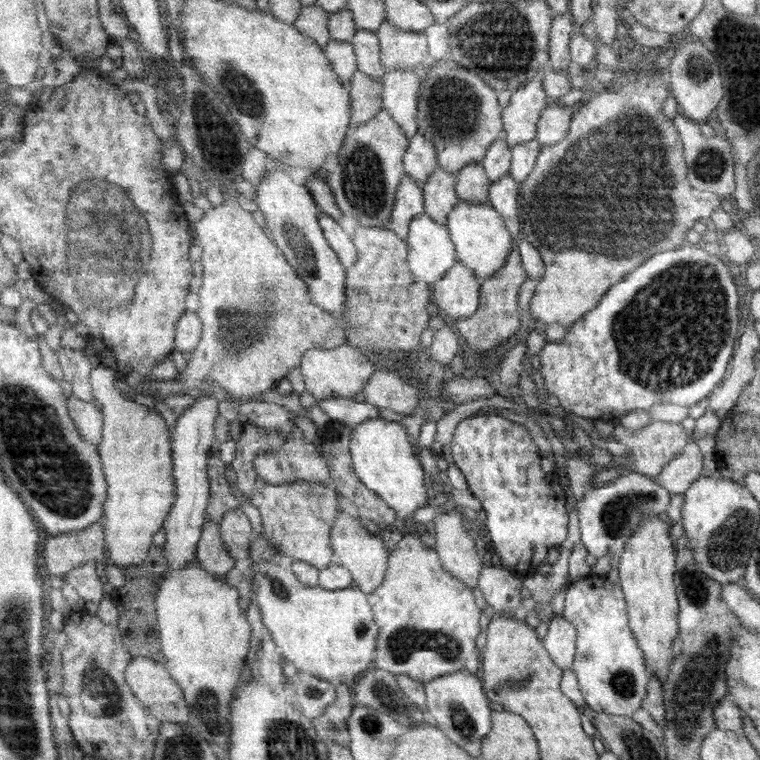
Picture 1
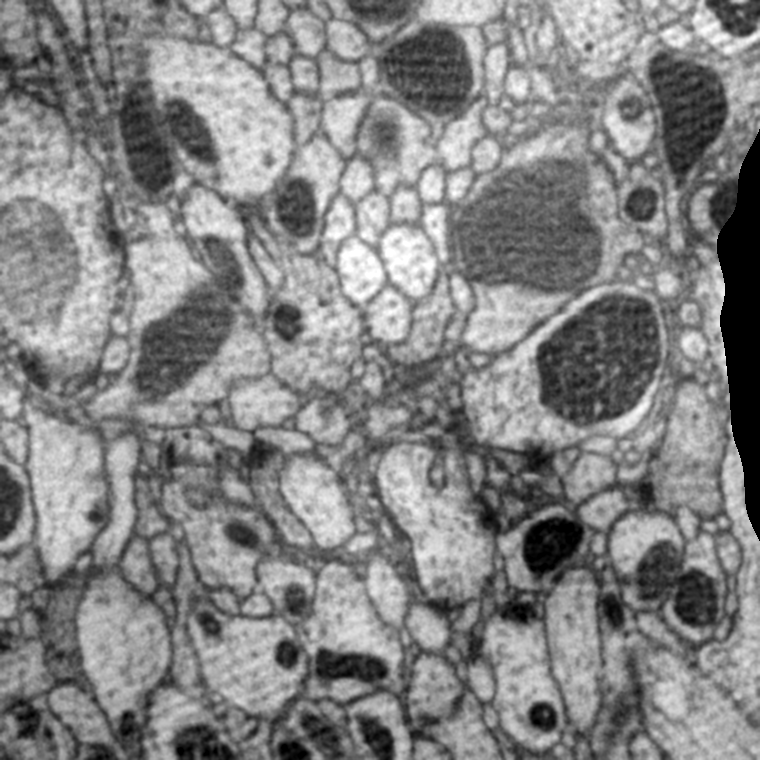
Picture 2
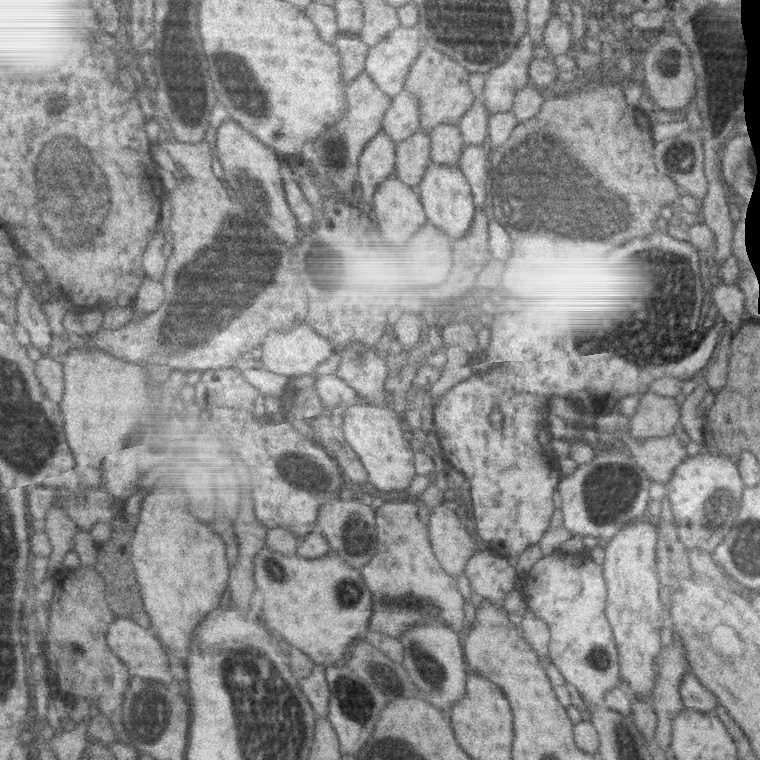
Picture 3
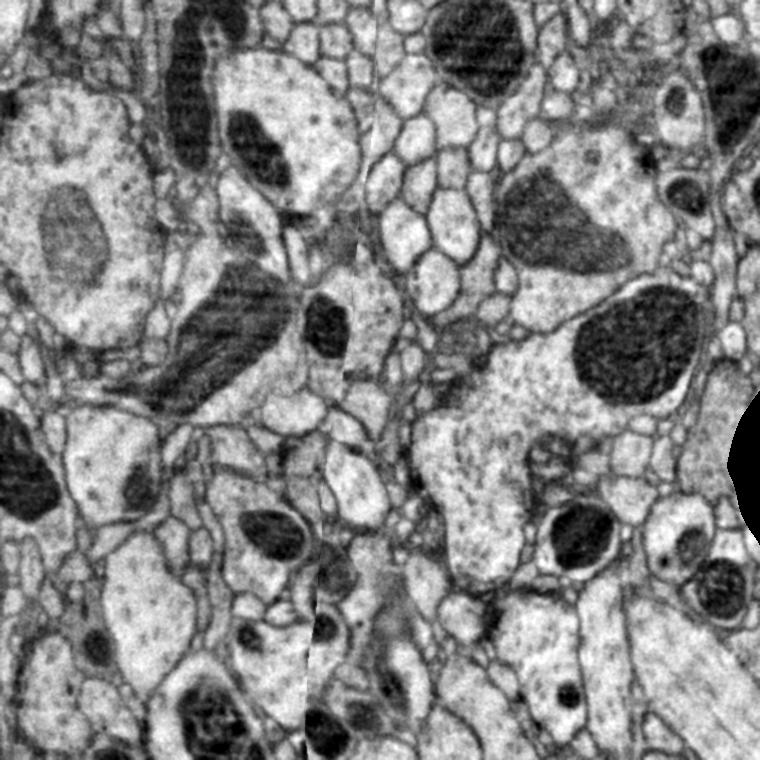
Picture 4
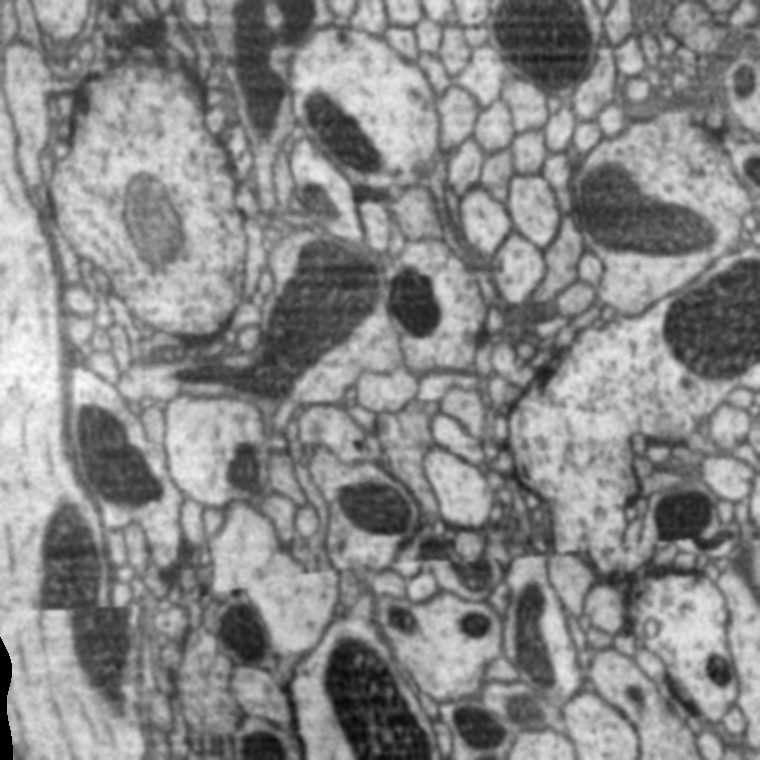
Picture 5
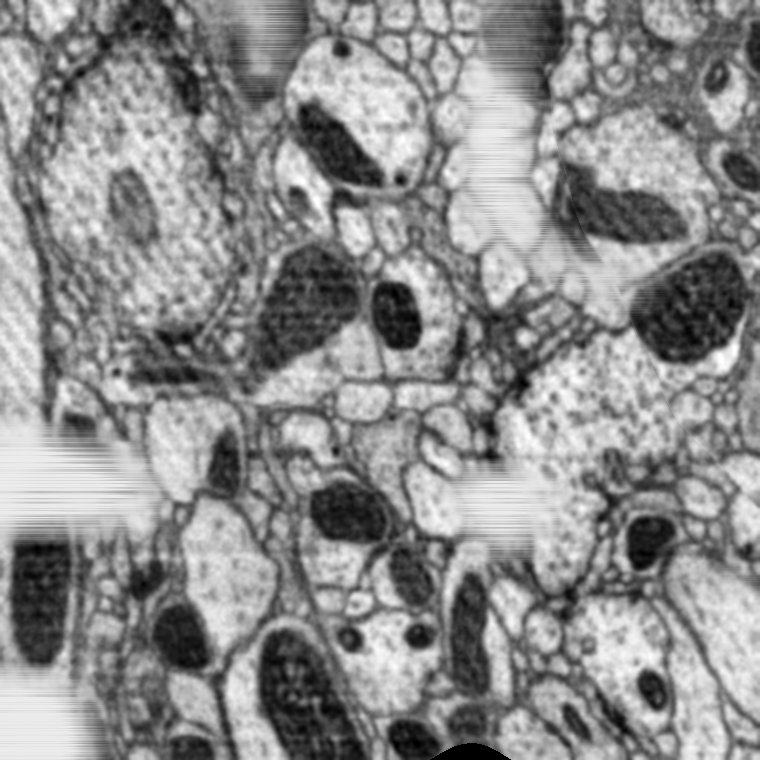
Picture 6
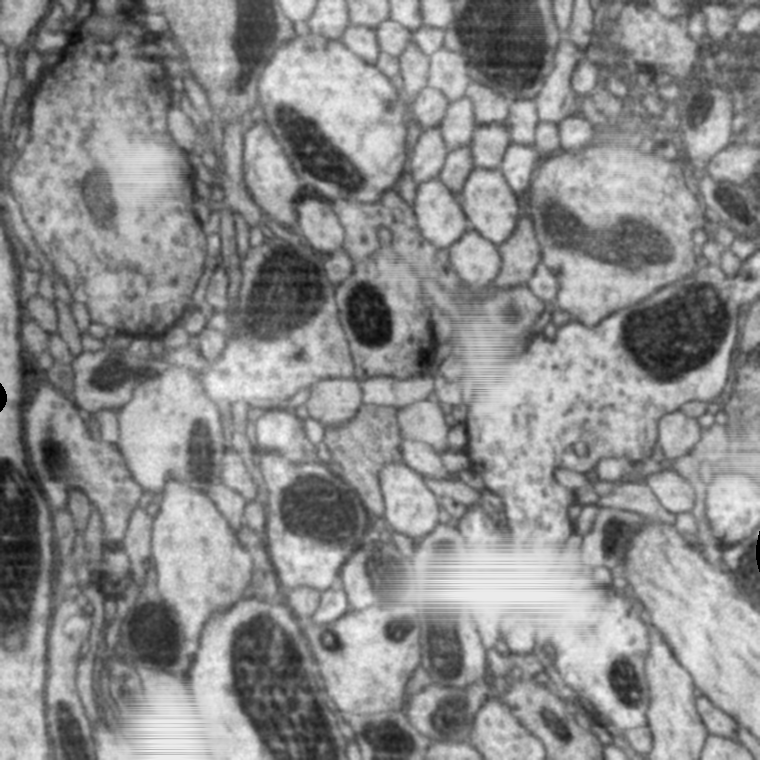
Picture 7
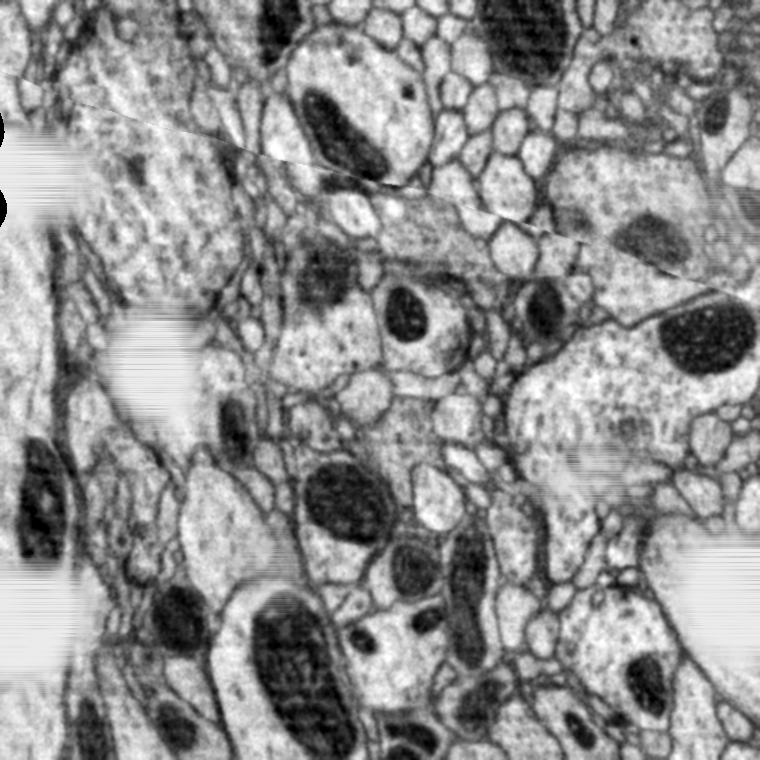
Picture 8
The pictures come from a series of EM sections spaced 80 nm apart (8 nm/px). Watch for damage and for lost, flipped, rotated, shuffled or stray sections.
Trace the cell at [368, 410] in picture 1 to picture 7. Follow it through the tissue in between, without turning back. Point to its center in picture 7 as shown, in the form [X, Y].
[418, 455]

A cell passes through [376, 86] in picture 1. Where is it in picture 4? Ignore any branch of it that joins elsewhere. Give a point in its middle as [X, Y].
[366, 107]

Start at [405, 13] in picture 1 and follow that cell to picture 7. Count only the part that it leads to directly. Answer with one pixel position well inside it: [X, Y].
[439, 10]

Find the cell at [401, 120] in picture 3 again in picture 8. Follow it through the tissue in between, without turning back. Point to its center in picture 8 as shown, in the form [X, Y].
[482, 111]

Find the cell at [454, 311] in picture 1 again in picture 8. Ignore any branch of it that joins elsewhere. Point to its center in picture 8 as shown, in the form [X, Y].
[515, 251]

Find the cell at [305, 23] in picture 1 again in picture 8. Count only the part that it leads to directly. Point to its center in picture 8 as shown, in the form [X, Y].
[353, 2]

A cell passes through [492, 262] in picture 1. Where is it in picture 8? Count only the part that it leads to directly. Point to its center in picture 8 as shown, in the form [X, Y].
[508, 190]

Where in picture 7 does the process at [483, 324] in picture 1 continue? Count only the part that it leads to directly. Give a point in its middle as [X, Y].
[522, 254]

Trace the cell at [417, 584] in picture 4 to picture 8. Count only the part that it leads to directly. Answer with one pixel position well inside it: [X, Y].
[517, 606]

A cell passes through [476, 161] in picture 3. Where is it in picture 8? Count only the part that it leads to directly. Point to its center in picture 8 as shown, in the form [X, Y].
[539, 150]

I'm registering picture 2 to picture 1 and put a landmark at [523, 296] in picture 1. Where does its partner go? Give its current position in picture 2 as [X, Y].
[451, 325]

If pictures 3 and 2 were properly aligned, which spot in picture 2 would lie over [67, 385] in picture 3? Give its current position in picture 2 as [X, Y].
[35, 446]

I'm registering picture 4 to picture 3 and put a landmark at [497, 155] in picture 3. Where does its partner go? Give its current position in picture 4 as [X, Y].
[502, 186]

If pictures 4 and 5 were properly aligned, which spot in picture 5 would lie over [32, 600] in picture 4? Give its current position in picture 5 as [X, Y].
[141, 593]

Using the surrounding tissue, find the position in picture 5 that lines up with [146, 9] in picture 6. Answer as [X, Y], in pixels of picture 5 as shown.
[157, 9]

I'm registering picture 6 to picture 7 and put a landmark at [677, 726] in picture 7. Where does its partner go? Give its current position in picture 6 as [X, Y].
[703, 733]

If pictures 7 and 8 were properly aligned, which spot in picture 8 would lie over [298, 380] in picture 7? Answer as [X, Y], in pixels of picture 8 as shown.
[330, 370]

